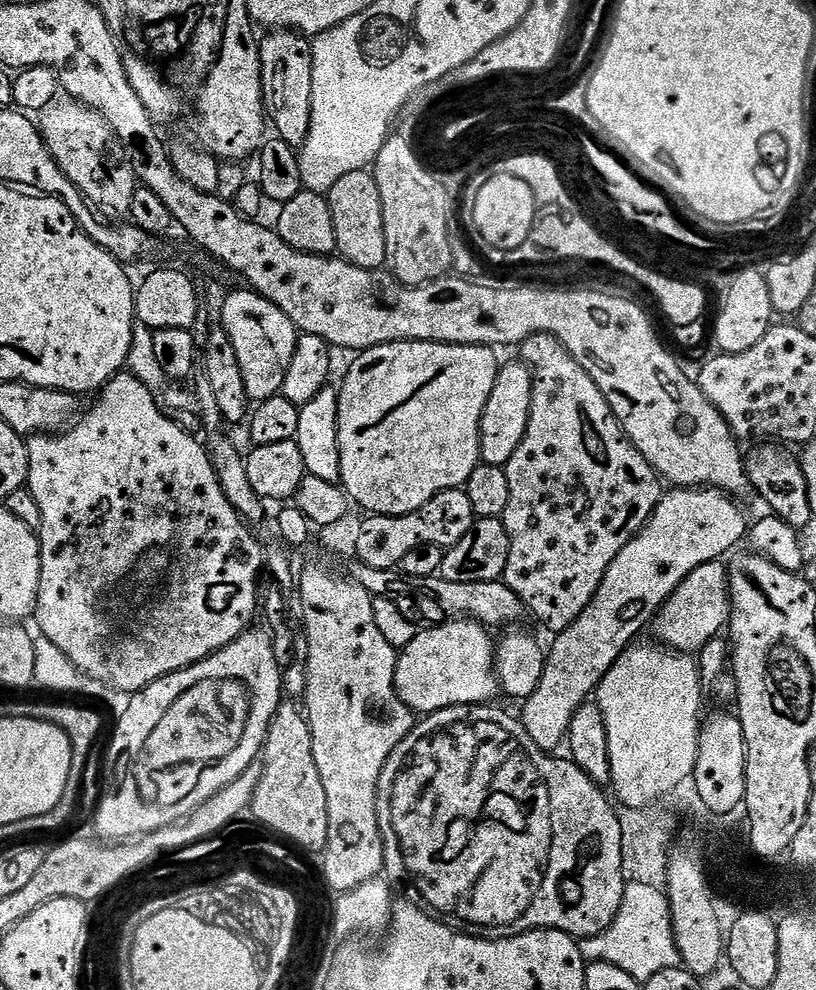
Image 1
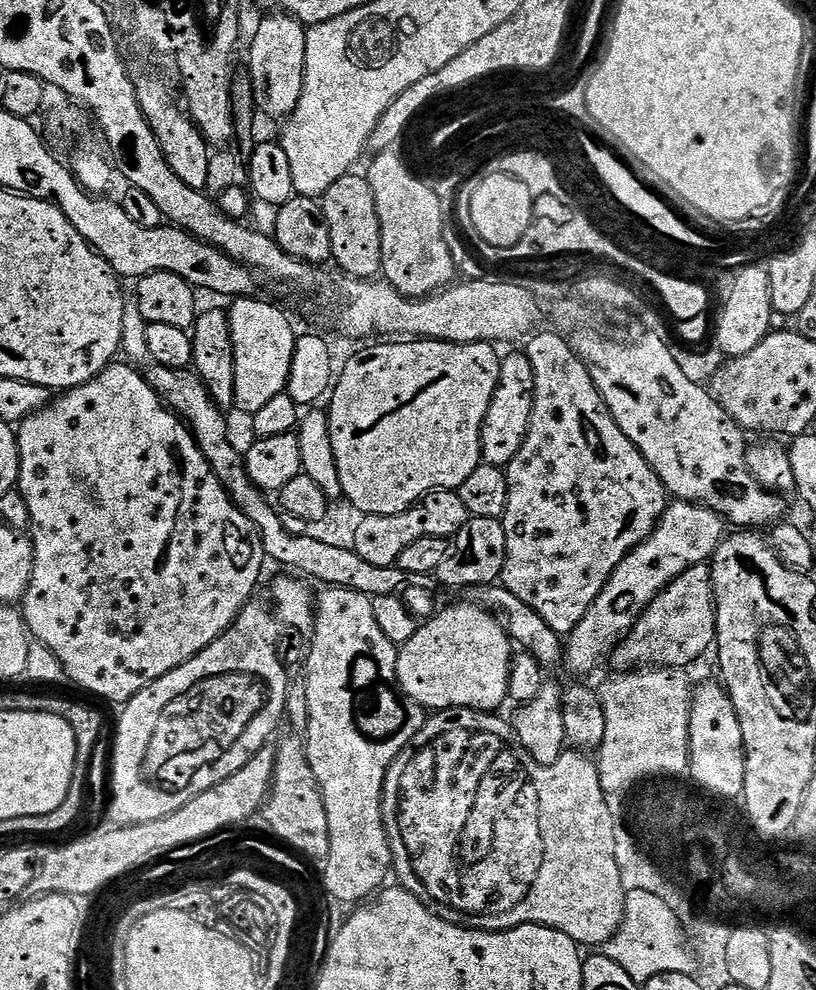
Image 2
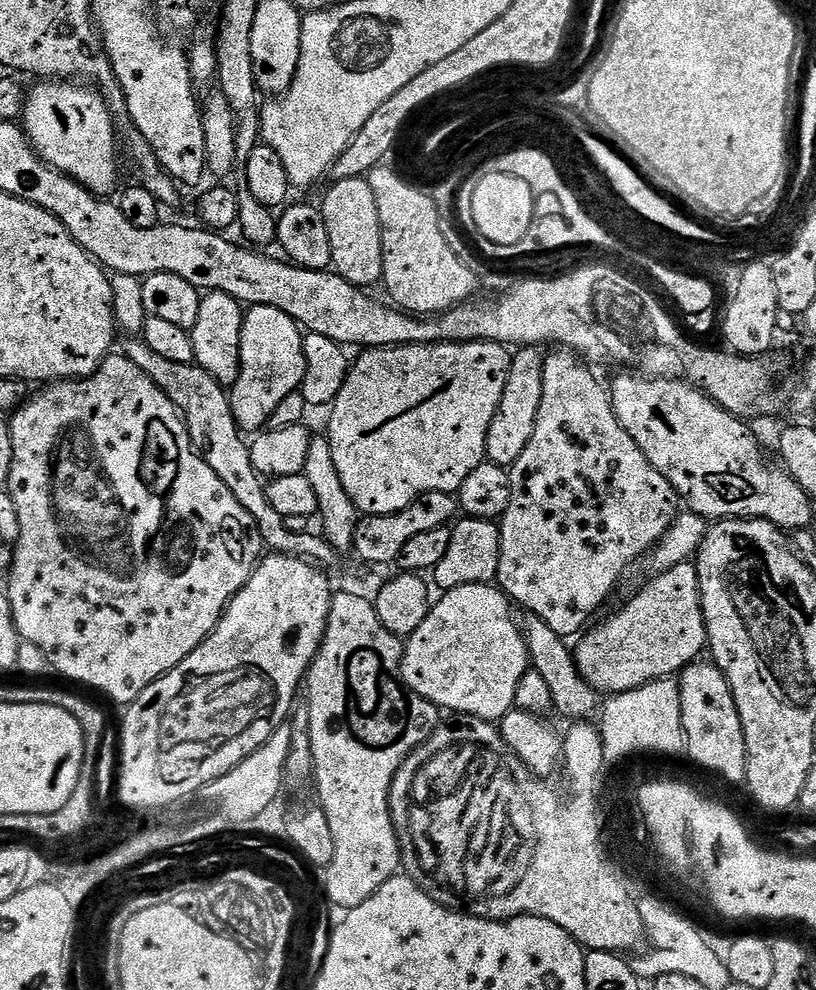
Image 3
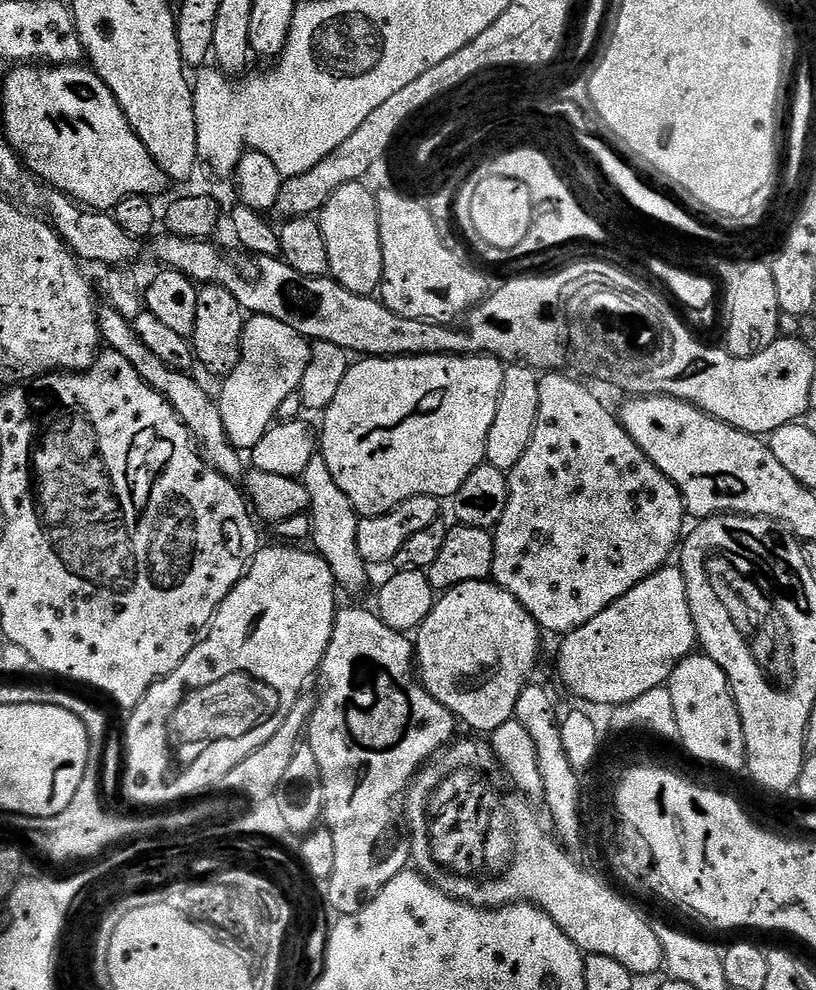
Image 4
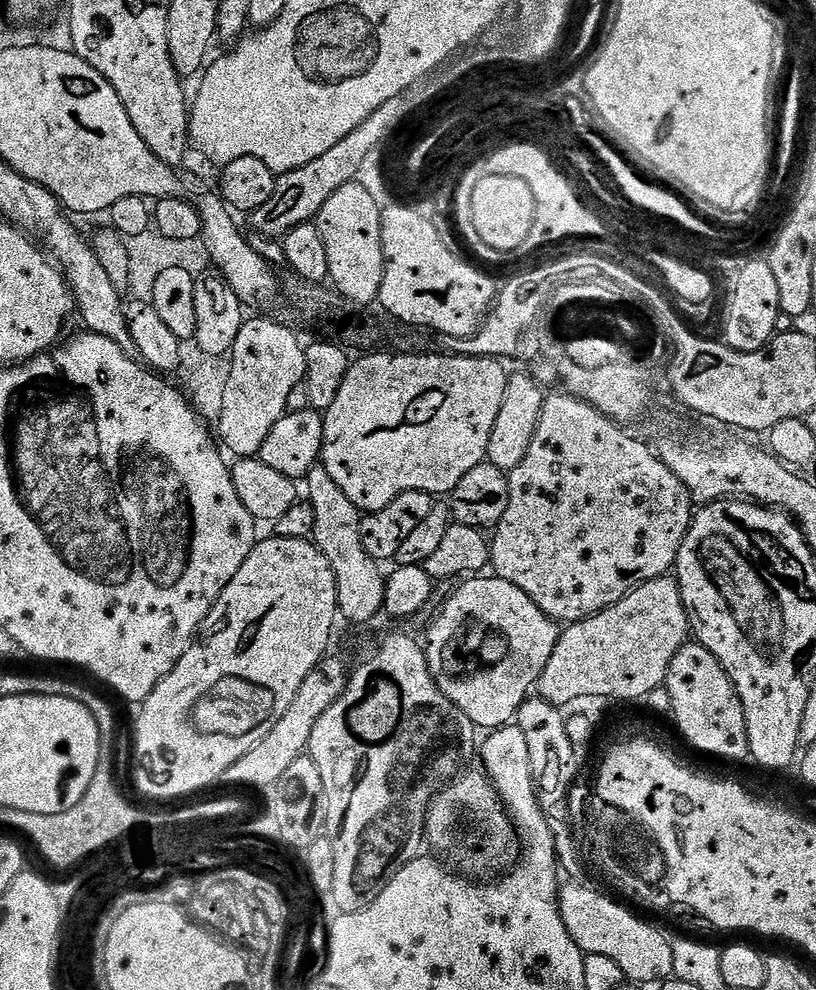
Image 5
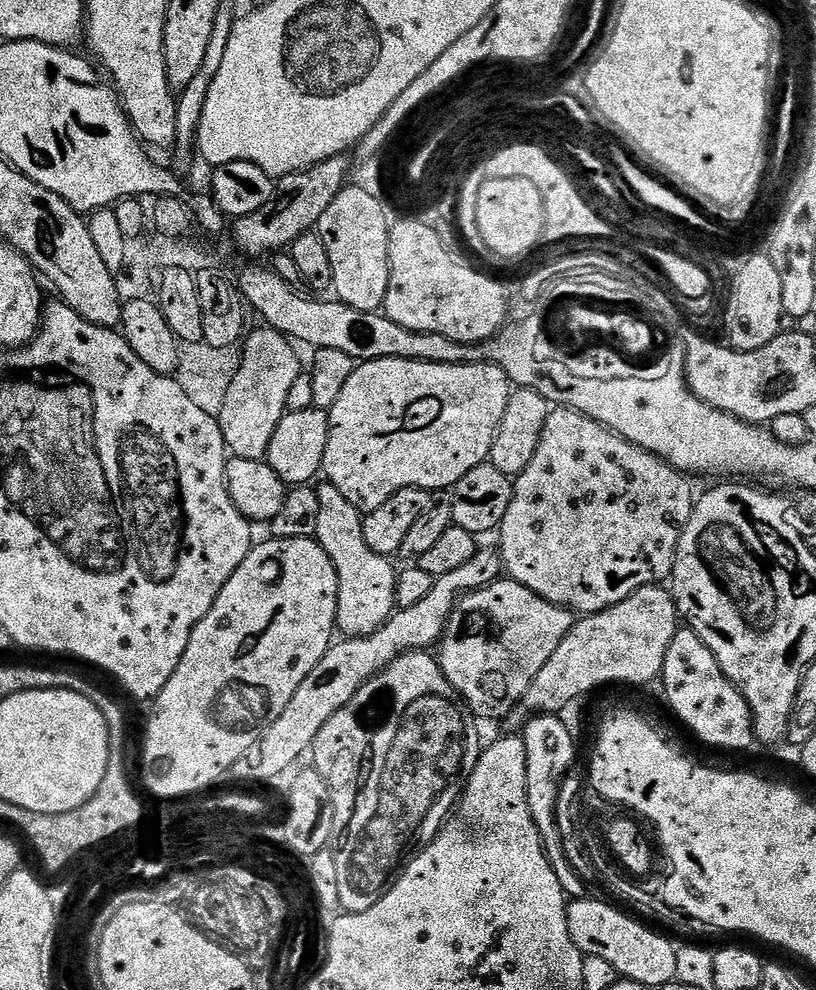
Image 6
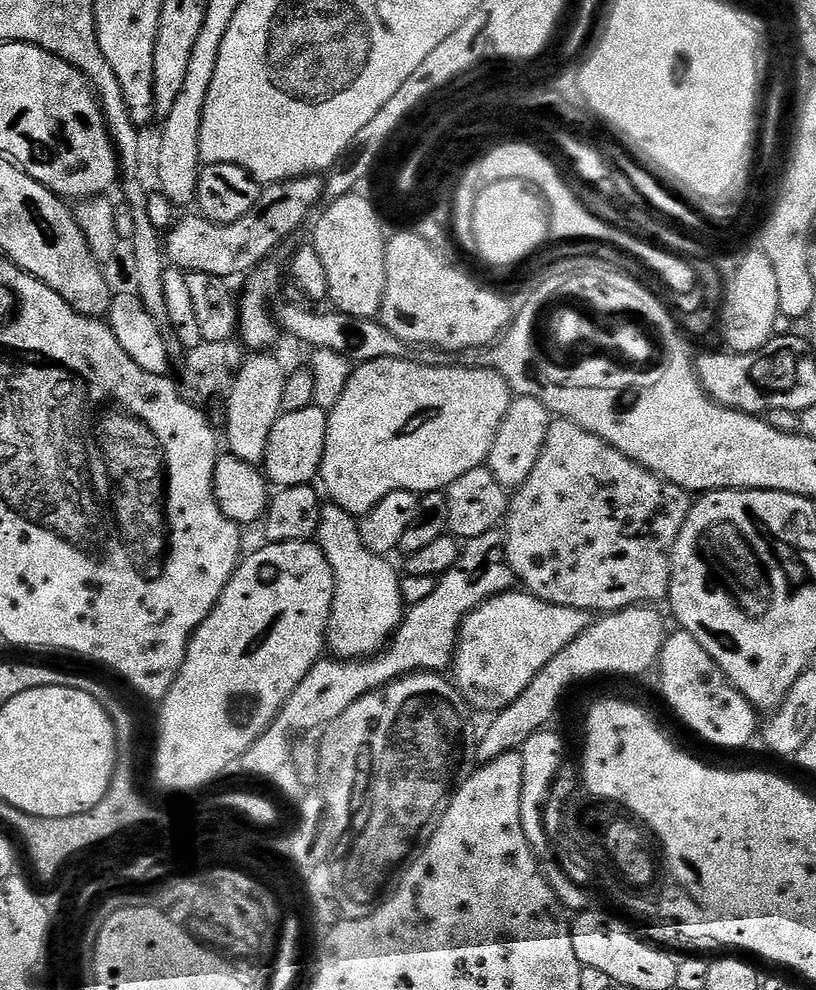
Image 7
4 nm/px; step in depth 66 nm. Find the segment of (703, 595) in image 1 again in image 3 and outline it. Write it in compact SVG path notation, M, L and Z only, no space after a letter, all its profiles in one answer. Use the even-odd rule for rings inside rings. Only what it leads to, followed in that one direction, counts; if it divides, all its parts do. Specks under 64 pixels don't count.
M695 563L679 564L665 572L656 572L653 577L653 580L625 608L620 608L613 616L606 617L597 628L589 627L575 641L576 669L580 671L581 678L596 689L597 693L629 692L646 686L651 680L675 677L688 665L697 663L701 659L700 651L705 651L708 631L702 614Z

